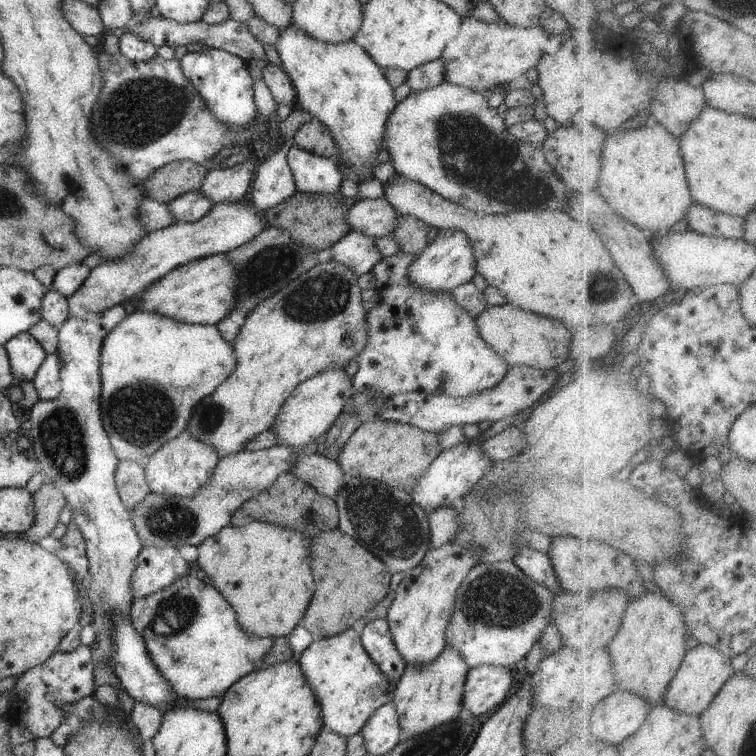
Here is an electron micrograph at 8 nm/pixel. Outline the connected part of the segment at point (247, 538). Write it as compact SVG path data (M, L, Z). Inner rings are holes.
M261 520L247 522L241 527L230 524L197 546L197 562L207 574L206 581L222 593L226 602L232 604L232 608L238 614L238 624L244 632L260 638L288 637L304 617L303 614L314 596L315 582L310 567L312 552L308 542L309 537L301 535L300 532L280 528Z

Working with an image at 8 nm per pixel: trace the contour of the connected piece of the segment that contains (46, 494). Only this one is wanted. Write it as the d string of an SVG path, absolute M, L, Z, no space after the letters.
M45 480L44 484L32 494L34 500L34 524L28 532L22 534L27 541L38 543L42 538L50 535L58 524L58 515L68 504L60 488L52 484L52 480Z

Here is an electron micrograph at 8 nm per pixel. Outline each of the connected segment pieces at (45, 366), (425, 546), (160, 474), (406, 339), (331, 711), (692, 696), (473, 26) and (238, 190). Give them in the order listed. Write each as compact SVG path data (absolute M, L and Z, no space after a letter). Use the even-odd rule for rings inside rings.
M56 354L46 355L44 362L38 368L32 384L37 390L37 394L42 401L56 400L61 394L63 387L62 364Z
M345 475L344 484L334 494L333 499L339 512L337 528L344 534L357 538L368 552L384 562L384 566L392 574L395 572L407 573L422 562L430 546L429 510L425 510L422 506L416 504L408 492L404 492L399 488L392 488L382 482L376 482L376 480Z
M186 429L148 456L143 462L146 480L152 493L165 496L192 496L202 484L209 480L211 472L218 464L217 451L204 440L196 440Z
M398 251L392 256L383 257L378 264L371 270L376 278L376 286L380 298L378 304L366 314L366 320L368 320L368 342L364 346L364 350L357 356L358 371L352 378L352 390L354 393L360 394L361 392L372 392L372 394L384 394L384 396L398 395L402 393L410 393L416 391L426 391L428 394L443 394L449 397L462 397L466 398L474 394L480 394L484 390L490 390L496 385L500 384L500 380L506 376L506 372L509 370L508 363L497 353L493 348L490 348L486 344L484 338L482 338L480 332L478 332L478 326L476 326L476 318L472 316L464 308L458 306L458 302L454 300L451 292L426 292L426 290L418 290L410 278L408 278L408 266L418 258L416 254L408 254L408 252Z
M352 627L331 637L315 638L297 660L320 704L323 726L336 734L346 738L354 736L361 732L377 708L393 702L395 686L368 656L360 635Z
M701 643L686 655L683 667L666 692L664 702L678 712L702 715L712 706L712 702L716 700L716 695L722 691L728 680L736 673L730 656L726 656L720 648L716 648L712 644Z
M464 18L456 38L450 40L442 52L445 81L483 94L499 86L504 87L541 62L540 58L548 52L548 46L552 46L548 36L550 30L552 26L540 26L540 23L520 28L504 20L485 23Z
M250 157L228 168L210 170L199 190L214 204L243 201L254 178L254 162Z

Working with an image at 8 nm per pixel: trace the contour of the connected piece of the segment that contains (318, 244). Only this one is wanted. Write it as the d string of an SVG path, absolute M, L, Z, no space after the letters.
M296 191L288 200L262 211L262 218L268 222L268 227L284 228L296 244L308 246L312 250L323 250L331 247L335 242L344 238L352 226L346 220L348 207L343 202L341 193L332 194L306 194Z

